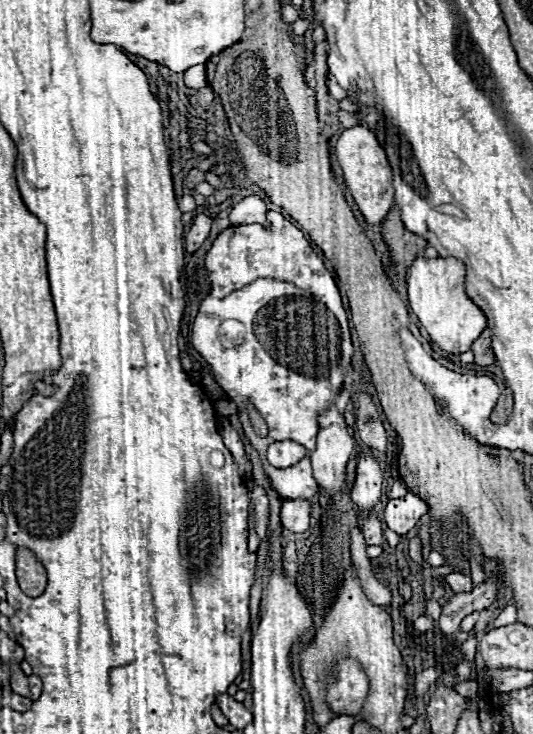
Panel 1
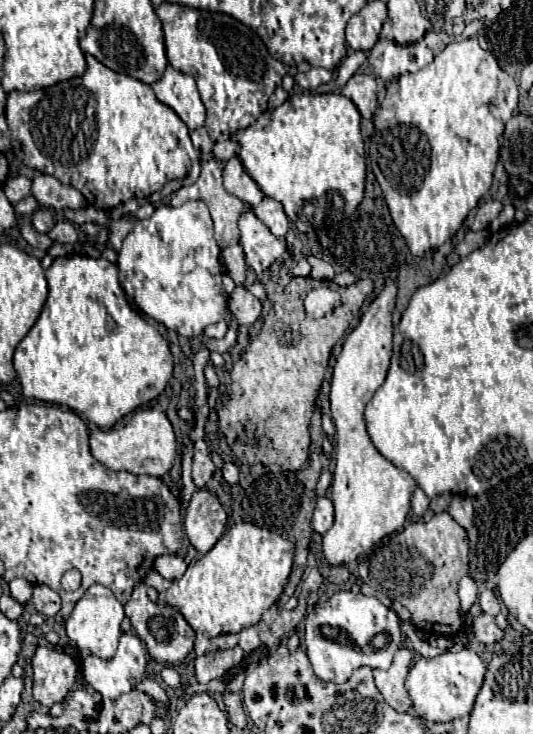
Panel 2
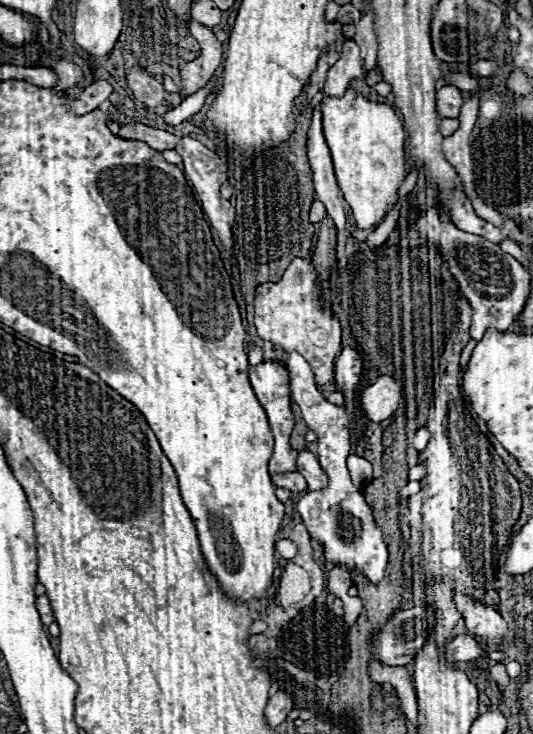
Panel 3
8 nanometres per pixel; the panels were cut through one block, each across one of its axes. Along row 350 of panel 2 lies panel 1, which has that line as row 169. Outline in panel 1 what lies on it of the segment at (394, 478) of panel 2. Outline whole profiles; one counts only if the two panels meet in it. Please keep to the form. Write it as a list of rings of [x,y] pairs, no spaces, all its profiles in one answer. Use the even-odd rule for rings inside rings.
[[[366,126],[346,128],[336,144],[336,156],[344,174],[344,182],[350,194],[354,196],[354,202],[360,208],[362,216],[370,226],[380,224],[394,202],[394,188],[392,188],[392,168],[376,136]]]

